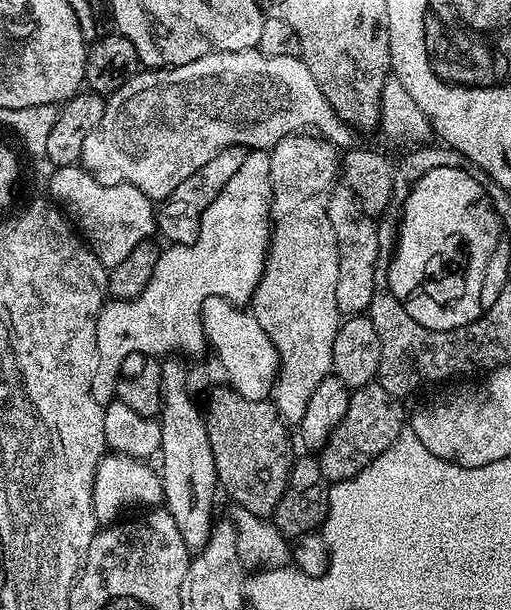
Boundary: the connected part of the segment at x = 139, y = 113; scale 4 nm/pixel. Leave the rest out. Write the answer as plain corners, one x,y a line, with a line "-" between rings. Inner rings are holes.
253,48
201,55
201,59
193,59
193,63
174,65
171,69
140,71
130,77
116,93
106,98
107,106
101,115
101,123
97,123
97,127
85,135
85,143
81,147
81,164
101,183
132,185
150,197
152,202
161,203
178,185
185,183
189,175
205,167
205,163
209,163
209,159
213,159
213,155
225,147
241,145
248,151
270,151
277,143
281,143
281,139
311,126
318,136
338,150
352,148
356,144
356,132
332,109
325,119
321,113
317,119
317,115
313,115
313,107
307,107
309,103
297,103
295,109
269,109
267,103
271,97
279,95
281,101
289,101
287,85
299,85
297,77
307,75
307,70
302,56
265,55
258,48

